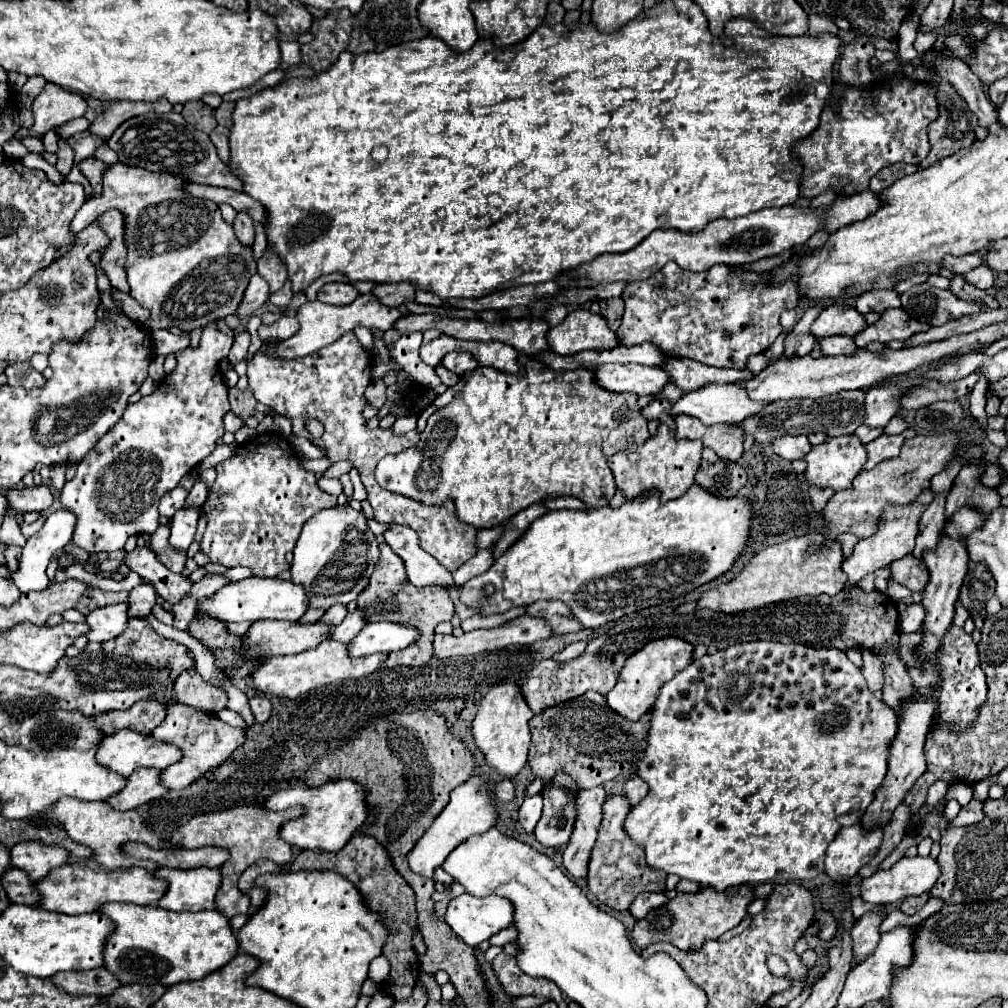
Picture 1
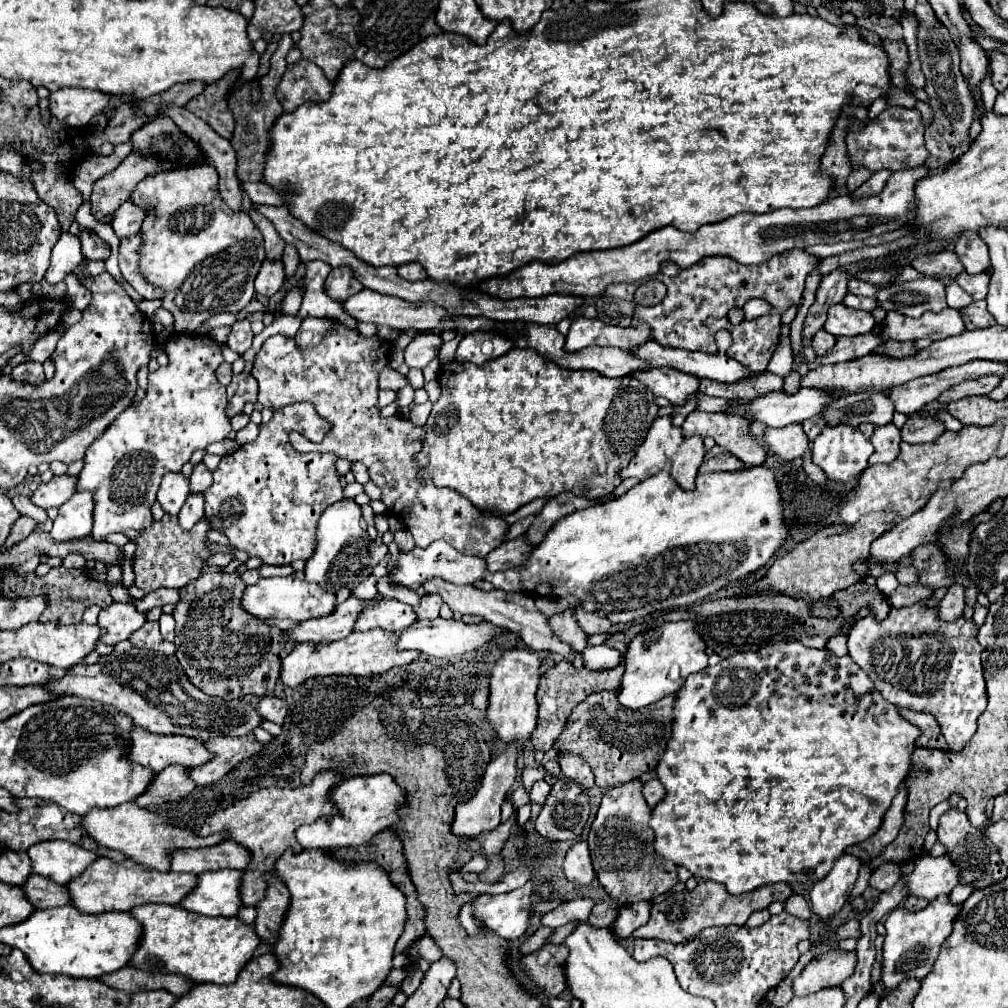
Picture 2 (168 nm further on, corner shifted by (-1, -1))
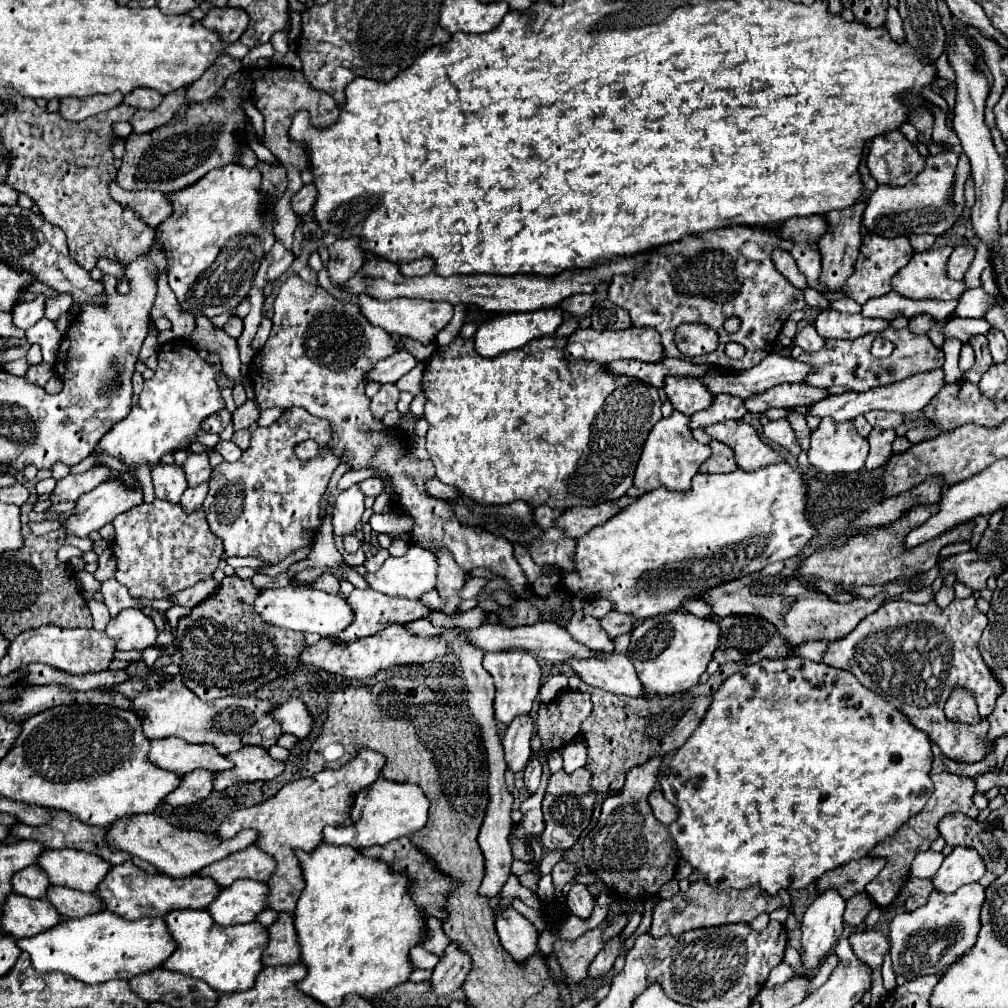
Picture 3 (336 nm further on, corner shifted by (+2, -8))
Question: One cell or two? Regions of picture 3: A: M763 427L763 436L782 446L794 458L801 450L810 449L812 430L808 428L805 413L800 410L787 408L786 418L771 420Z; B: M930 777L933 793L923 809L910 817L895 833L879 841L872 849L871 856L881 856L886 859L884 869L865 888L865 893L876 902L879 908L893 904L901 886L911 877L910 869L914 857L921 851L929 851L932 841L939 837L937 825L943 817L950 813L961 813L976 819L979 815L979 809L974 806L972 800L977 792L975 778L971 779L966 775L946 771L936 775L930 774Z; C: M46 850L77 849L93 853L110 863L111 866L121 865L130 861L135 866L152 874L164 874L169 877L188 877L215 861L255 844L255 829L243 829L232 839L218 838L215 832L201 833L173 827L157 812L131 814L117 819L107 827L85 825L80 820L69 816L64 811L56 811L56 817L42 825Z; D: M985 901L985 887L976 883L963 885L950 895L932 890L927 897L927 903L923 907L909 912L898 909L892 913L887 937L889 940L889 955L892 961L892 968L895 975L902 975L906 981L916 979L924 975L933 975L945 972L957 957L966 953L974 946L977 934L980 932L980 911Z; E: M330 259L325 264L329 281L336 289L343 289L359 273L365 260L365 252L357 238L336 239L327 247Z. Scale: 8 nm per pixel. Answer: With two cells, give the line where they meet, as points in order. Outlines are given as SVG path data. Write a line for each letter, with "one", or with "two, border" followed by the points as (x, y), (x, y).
A: two, border (785, 418), (791, 426), (801, 449)
B: one
C: two, border (107, 827), (104, 841), (110, 847), (146, 860), (159, 873)
D: one
E: one

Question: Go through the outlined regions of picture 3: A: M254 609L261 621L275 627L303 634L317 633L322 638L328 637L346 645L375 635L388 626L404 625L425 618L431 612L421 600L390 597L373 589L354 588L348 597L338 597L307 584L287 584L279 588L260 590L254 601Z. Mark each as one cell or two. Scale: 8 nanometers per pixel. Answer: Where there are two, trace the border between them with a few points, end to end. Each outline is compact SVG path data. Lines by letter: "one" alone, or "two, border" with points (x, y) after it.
A: two, border (345, 597), (345, 601), (352, 611), (351, 620), (344, 628), (328, 637)

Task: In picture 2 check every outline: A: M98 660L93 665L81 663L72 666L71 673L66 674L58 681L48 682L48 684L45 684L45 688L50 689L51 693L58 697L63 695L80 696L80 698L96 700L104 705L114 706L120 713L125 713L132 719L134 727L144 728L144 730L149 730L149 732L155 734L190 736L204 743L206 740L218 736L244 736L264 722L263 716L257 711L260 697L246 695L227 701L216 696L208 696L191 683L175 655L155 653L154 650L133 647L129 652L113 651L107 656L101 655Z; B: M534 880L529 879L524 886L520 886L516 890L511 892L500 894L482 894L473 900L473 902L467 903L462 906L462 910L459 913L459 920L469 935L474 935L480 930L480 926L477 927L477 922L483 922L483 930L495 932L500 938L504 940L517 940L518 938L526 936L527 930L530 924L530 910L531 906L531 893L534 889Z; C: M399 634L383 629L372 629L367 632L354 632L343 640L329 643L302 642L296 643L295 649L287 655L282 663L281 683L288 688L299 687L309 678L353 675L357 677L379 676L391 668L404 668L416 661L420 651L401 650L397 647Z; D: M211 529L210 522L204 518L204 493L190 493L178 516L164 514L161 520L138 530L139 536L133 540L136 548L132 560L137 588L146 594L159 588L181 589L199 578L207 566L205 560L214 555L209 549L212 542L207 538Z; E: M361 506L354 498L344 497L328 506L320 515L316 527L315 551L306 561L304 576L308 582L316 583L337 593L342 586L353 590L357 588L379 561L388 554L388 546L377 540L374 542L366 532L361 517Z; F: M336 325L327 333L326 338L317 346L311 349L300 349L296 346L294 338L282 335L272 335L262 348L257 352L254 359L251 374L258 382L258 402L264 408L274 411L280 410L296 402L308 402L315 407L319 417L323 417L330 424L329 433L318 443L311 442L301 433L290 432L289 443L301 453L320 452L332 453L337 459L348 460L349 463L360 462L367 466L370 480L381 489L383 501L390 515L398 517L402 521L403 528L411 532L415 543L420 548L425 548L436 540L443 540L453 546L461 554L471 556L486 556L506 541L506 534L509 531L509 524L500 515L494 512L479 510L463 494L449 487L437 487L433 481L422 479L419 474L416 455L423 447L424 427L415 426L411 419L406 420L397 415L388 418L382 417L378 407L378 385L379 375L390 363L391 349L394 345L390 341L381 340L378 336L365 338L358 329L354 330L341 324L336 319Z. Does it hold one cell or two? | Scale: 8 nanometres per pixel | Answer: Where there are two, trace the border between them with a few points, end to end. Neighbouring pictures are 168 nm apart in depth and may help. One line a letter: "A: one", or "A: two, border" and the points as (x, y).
A: one
B: one
C: one
D: two, border (178, 516), (177, 521), (184, 529), (189, 529), (203, 517)
E: one
F: one

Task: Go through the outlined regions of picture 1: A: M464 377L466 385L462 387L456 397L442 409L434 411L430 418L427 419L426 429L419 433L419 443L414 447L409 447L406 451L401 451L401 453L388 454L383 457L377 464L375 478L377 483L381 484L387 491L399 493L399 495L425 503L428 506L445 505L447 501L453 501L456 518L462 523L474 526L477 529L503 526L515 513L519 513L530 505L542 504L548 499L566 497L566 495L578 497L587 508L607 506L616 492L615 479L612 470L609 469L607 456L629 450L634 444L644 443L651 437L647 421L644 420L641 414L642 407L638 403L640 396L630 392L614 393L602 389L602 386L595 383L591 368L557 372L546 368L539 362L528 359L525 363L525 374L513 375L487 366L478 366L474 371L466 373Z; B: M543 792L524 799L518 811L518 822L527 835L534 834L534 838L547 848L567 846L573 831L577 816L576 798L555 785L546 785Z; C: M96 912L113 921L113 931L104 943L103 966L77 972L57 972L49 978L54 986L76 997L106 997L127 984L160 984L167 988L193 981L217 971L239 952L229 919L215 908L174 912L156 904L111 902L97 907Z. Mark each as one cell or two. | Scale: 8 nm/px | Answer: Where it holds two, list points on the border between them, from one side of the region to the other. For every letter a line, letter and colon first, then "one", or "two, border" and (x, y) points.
A: one
B: two, border (541, 793), (542, 809), (533, 829), (534, 833)
C: two, border (103, 965), (112, 974), (121, 984)

